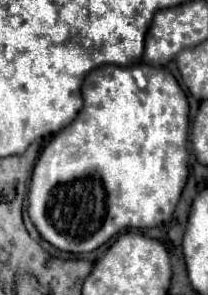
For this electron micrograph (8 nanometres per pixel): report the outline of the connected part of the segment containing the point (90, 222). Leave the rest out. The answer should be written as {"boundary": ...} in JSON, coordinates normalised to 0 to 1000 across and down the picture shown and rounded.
{"boundary":[[[668,214],[668,220],[630,220],[630,227],[563,227],[563,220],[495,220],[447,234],[389,295],[389,322],[399,322],[399,363],[380,376],[380,390],[361,397],[361,410],[341,424],[322,424],[303,444],[284,444],[274,458],[255,458],[255,471],[226,485],[226,498],[197,512],[188,546],[159,573],[149,593],[149,627],[139,627],[139,702],[130,722],[159,749],[159,763],[178,769],[188,797],[236,817],[255,837],[293,844],[293,851],[332,851],[332,858],[418,858],[418,851],[457,851],[466,837],[486,837],[495,824],[534,817],[572,783],[591,776],[707,776],[707,769],[755,769],[764,756],[793,756],[822,742],[841,695],[870,668],[870,647],[889,634],[899,593],[909,593],[909,525],[899,525],[899,444],[909,444],[909,349],[899,329],[880,315],[880,302],[861,295],[851,268],[784,227],[726,227],[707,214]]]}

